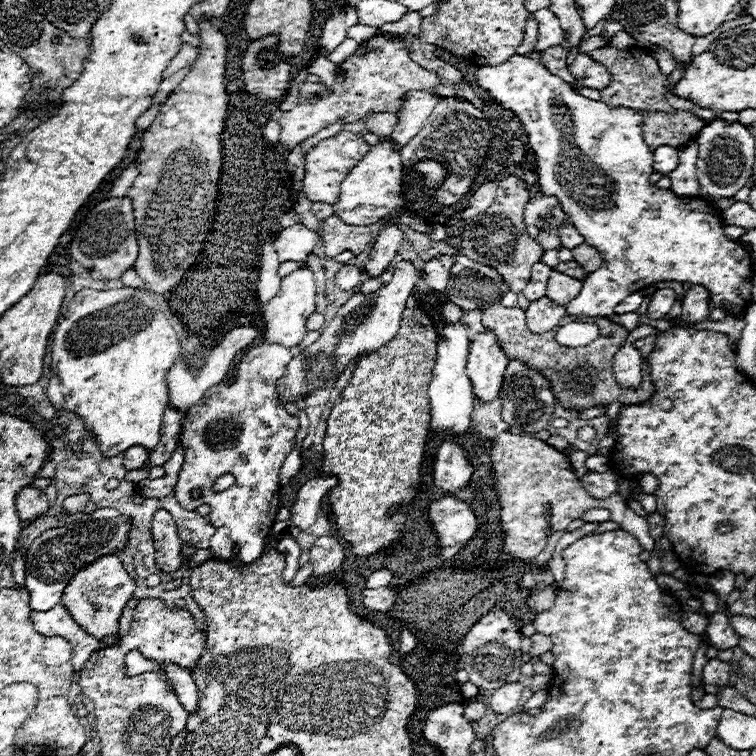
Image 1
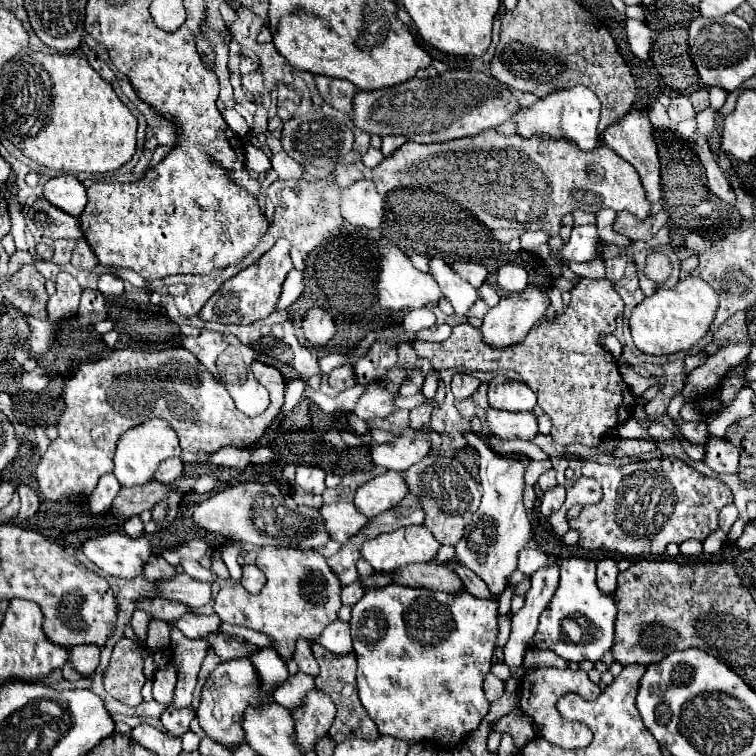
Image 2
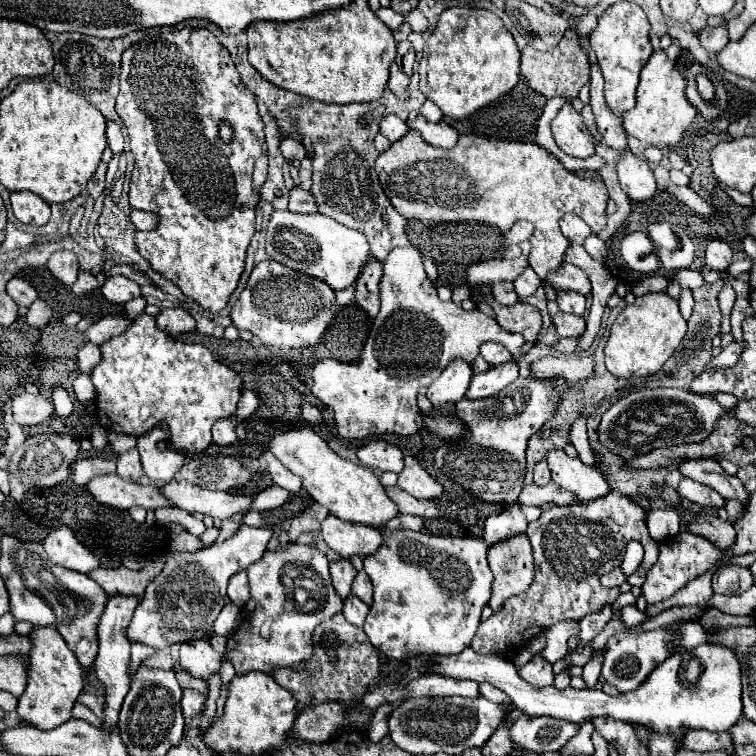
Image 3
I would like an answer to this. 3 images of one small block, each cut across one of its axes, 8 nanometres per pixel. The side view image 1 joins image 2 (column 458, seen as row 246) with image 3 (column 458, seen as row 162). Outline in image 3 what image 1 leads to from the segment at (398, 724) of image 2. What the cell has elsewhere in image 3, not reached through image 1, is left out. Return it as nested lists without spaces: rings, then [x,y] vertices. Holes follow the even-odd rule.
[[[394,530],[384,544],[364,558],[364,572],[374,586],[374,604],[364,622],[364,632],[388,658],[408,662],[418,656],[450,656],[470,646],[480,624],[482,608],[490,600],[492,570],[486,560],[488,546],[482,538],[432,536],[426,532]]]

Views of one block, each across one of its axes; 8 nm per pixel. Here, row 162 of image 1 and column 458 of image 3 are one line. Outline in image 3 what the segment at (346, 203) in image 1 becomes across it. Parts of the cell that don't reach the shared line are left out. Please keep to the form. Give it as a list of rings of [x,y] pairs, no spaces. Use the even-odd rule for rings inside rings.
[[[456,358],[444,368],[440,378],[430,384],[426,396],[430,398],[430,402],[434,406],[440,406],[446,402],[454,404],[466,396],[466,390],[470,386],[472,376],[474,376],[472,366],[466,360]]]

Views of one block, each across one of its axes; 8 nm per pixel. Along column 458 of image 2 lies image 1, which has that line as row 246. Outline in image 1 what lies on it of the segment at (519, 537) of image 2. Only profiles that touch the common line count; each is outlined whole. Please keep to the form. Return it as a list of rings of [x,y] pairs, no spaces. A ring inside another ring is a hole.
[[[534,196],[524,206],[524,226],[532,240],[536,240],[542,250],[560,250],[560,236],[558,226],[570,224],[568,214],[562,210],[558,198],[552,196]]]

